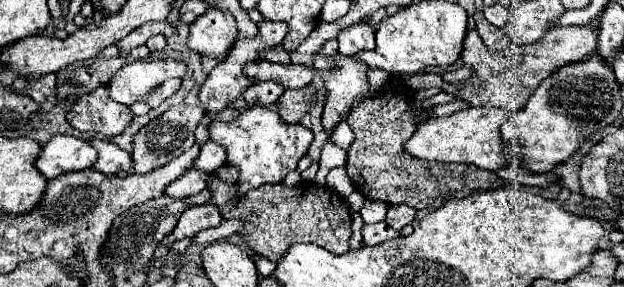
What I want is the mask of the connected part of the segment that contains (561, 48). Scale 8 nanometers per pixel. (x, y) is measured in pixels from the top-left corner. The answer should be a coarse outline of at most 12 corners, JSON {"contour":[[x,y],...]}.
{"contour":[[590,25],[552,27],[488,51],[468,29],[472,77],[446,85],[472,107],[518,111],[540,81],[596,51]]}

